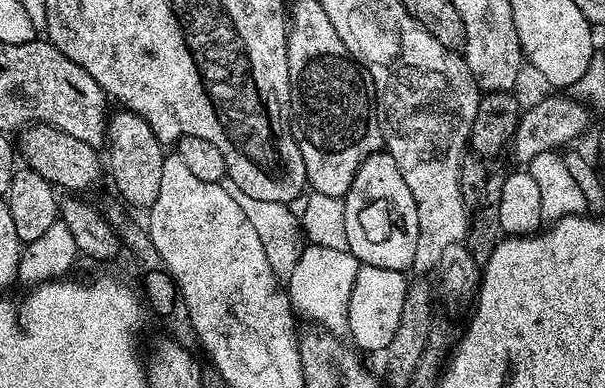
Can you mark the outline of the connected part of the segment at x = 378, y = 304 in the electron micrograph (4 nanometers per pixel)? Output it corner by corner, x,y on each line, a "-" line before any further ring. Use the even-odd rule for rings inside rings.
362,265
359,268
347,315
349,336
354,336
353,344
359,350
367,349
370,353
377,349
378,352
385,351
388,343
392,343
392,335
396,335
396,327
400,327
400,311
404,311
404,295
408,284
406,276
401,269
385,269
371,265

